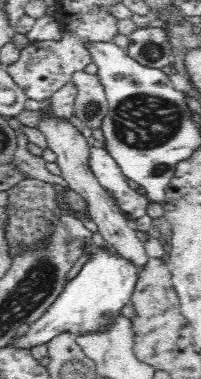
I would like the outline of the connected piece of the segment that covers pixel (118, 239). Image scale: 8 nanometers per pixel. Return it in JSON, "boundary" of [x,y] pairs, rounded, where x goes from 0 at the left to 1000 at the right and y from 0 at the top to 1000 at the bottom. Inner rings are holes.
{"boundary":[[[254,259],[219,264],[209,282],[184,293],[194,303],[184,306],[179,335],[219,354],[234,388],[279,404],[284,433],[299,438],[303,462],[313,462],[328,483],[418,522],[443,570],[483,594],[483,609],[607,678],[642,683],[692,704],[716,699],[741,686],[741,675],[716,660],[716,641],[677,620],[677,599],[642,591],[642,573],[602,554],[537,504],[488,483],[468,454],[438,441],[453,388],[428,361],[343,314],[284,309],[254,298]]]}

